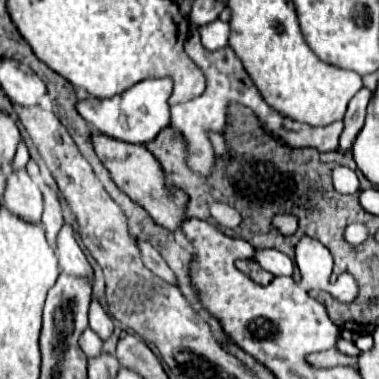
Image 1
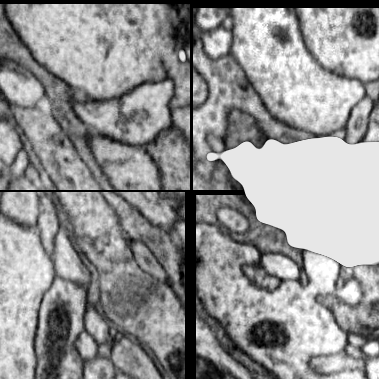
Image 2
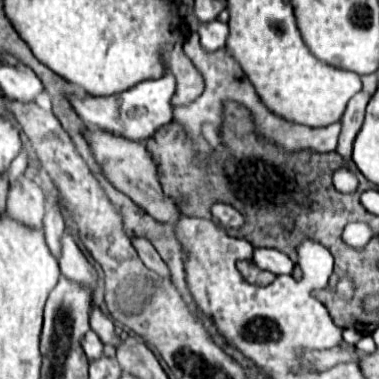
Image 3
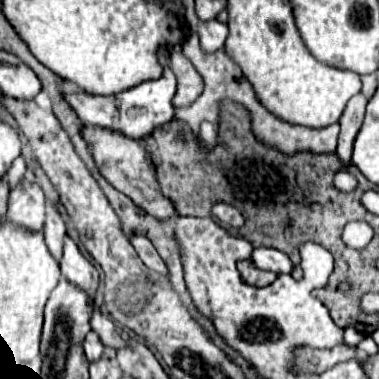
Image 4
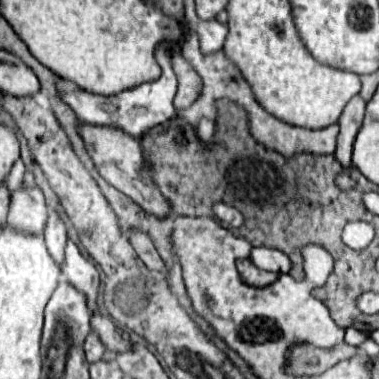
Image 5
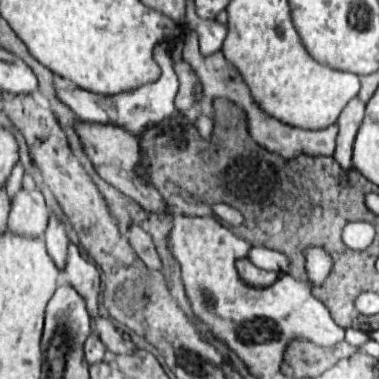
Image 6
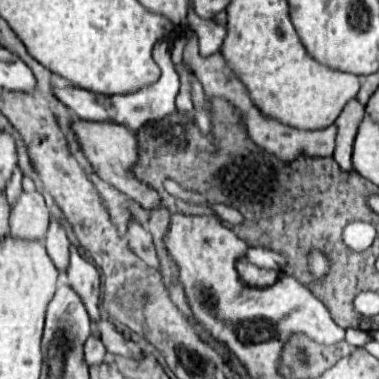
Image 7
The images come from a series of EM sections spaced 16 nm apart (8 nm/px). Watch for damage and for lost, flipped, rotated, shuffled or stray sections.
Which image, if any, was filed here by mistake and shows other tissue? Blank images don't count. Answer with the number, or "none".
none

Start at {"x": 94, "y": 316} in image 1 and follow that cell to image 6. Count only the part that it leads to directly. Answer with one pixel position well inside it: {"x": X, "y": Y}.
{"x": 105, "y": 329}

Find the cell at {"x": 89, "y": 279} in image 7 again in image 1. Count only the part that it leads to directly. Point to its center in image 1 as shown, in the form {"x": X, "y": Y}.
{"x": 71, "y": 261}

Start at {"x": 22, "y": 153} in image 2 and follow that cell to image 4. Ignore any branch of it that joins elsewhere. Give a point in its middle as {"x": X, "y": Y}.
{"x": 17, "y": 171}

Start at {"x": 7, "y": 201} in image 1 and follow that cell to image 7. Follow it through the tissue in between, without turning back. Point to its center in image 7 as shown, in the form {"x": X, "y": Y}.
{"x": 29, "y": 220}

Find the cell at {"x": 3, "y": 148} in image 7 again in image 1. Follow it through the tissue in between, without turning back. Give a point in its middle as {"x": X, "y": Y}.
{"x": 4, "y": 134}

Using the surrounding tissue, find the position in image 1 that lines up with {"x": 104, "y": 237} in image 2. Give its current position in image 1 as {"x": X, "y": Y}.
{"x": 109, "y": 235}

